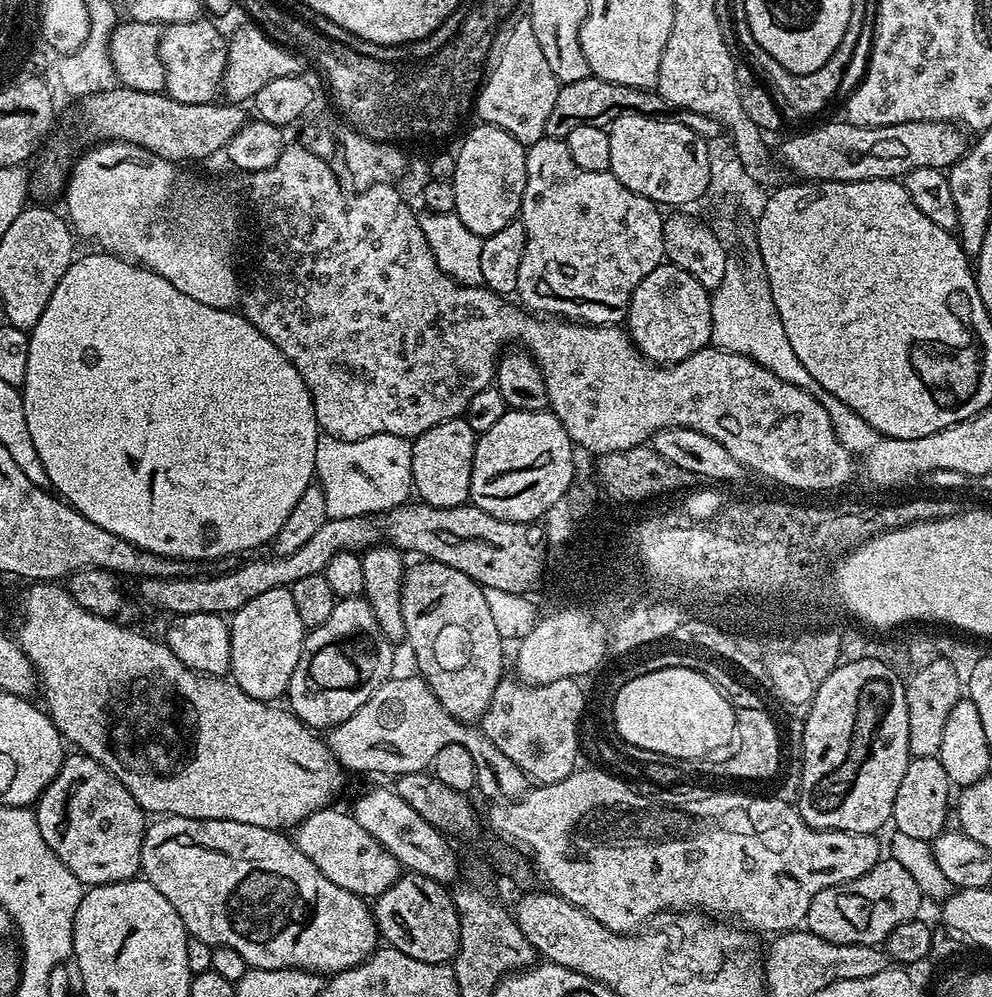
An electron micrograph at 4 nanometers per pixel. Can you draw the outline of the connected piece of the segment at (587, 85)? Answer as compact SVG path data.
M589 74L578 82L560 84L550 116L546 119L544 135L549 140L563 140L578 126L598 126L608 128L612 121L623 112L640 112L643 116L665 115L669 104L663 100L660 93L652 88L635 88L622 86L618 82L606 82L602 78Z

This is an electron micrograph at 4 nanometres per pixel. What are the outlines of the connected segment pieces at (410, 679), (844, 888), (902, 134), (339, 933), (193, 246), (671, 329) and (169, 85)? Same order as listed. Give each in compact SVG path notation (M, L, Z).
M419 675L389 678L346 722L337 724L327 733L326 743L340 767L352 772L381 772L395 778L411 772L422 772L433 767L439 750L450 743L466 746L468 722L458 726L438 702L434 690Z
M881 858L866 874L845 884L835 884L818 894L810 902L807 931L839 944L883 945L884 939L902 922L910 922L921 915L922 895L918 883L896 860Z
M941 120L902 122L873 128L847 122L820 124L809 132L790 137L780 152L778 148L778 156L789 173L797 172L800 175L797 177L808 182L894 180L910 174L910 170L922 170L922 166L941 170L951 168L969 148L969 137L964 135L963 127Z
M164 816L147 825L140 851L140 872L178 910L189 936L211 946L238 950L248 965L262 970L303 968L335 974L358 966L378 947L376 918L369 901L334 886L283 831L229 820L191 820Z
M114 140L100 142L92 147L96 148L90 149L76 165L75 163L71 165L67 174L66 187L62 192L62 197L64 196L65 202L68 203L66 216L74 229L75 235L77 237L85 236L86 239L93 240L97 249L118 256L121 260L131 260L133 264L139 264L141 268L148 268L151 272L158 273L178 290L182 290L182 294L194 298L194 302L202 302L202 306L235 309L242 300L242 287L240 288L240 280L236 277L236 268L232 265L232 255L236 252L236 235L240 232L240 212L236 209L235 202L228 197L227 190L222 185L215 184L212 180L203 180L200 176L192 177L187 176L184 172L179 172L180 168L175 163L159 157L158 154L154 154L140 145Z
M662 262L634 290L634 294L628 300L628 310L626 313L626 331L632 338L633 344L640 349L644 357L654 364L661 366L671 366L680 363L690 354L698 350L709 347L712 339L712 297L709 289L698 282L686 270L678 266Z
M204 19L169 24L160 34L160 57L166 70L164 92L178 102L213 103L224 82L228 41L225 33L220 33L211 24L211 19Z

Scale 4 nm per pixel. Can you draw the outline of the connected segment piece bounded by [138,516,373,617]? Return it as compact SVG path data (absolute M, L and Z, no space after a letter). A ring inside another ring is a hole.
M367 516L358 518L338 518L327 520L324 525L305 542L294 554L285 556L273 555L272 560L248 560L229 572L220 572L217 576L179 576L169 580L139 581L140 596L152 608L160 612L172 612L173 617L199 612L219 612L231 614L237 612L250 598L258 598L258 594L266 594L266 590L286 588L298 578L310 578L310 574L321 574L324 567L339 552L359 553L373 543L372 523Z

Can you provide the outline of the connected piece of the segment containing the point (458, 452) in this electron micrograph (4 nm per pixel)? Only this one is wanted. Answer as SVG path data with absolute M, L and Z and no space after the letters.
M463 418L447 420L412 440L412 486L421 501L435 508L469 503L470 474L478 434Z

